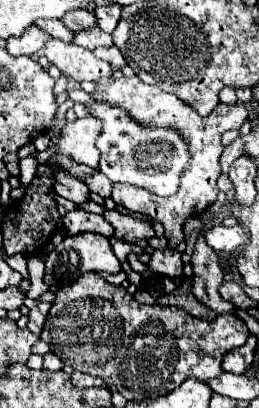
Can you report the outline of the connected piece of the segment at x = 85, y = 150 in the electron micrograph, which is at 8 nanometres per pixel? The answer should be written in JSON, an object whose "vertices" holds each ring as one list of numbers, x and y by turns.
{"vertices":[[84,117,84,119,78,119,76,123,68,123,60,131,56,149,42,151,38,155,40,163,44,163,46,159,50,159,54,155,64,155,64,157,74,159,76,163,96,169,98,159,100,159,98,149,96,149,98,131,102,131,102,123,98,123,98,119,94,119,94,117]]}

